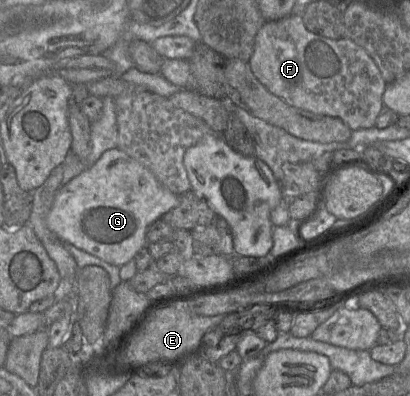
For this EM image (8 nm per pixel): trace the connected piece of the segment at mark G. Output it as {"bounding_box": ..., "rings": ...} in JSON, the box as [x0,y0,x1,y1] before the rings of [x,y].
{"bounding_box":[46,148,180,267],"rings":[[[113,148],[105,151],[92,166],[59,189],[46,217],[46,225],[63,243],[70,243],[109,264],[121,267],[147,246],[148,227],[179,203],[180,195],[165,188],[147,167],[119,148]]]}

